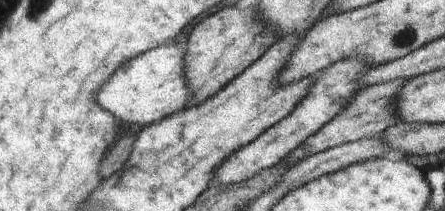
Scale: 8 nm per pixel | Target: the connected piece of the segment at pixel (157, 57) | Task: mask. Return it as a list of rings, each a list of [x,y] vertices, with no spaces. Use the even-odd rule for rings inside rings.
[[[174,43],[157,46],[128,60],[100,88],[96,102],[104,110],[108,110],[120,124],[128,123],[142,127],[161,122],[166,116],[184,110],[190,105],[192,98],[192,92],[186,86],[184,78],[185,47]]]

